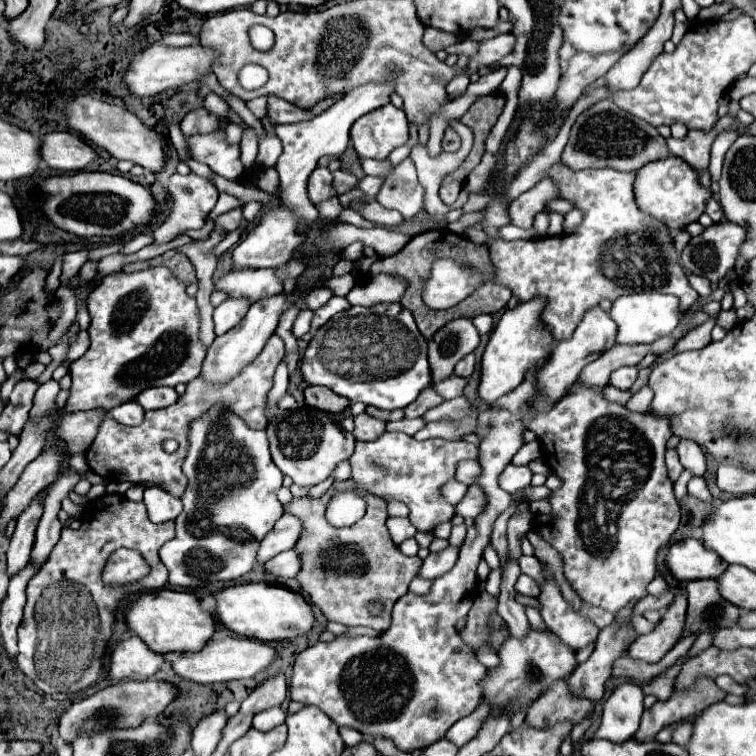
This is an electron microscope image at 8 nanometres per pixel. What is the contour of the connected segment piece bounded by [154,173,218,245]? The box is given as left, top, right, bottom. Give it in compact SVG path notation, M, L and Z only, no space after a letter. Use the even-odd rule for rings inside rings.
M174 173L168 181L168 191L170 191L170 197L172 197L172 207L170 207L170 215L164 219L164 223L158 229L154 229L154 243L156 245L172 241L182 231L202 229L206 215L214 209L216 199L218 199L218 189L216 189L214 181L200 177L196 173L188 173L188 175Z

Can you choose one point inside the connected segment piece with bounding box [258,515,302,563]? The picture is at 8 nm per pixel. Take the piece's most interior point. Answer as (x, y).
(288, 530)

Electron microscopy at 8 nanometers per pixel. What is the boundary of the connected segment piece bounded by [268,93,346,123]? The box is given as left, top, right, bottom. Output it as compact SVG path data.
M346 93L330 95L330 97L322 99L322 101L318 101L310 109L302 109L302 107L292 105L288 101L282 101L282 99L274 97L274 95L268 95L268 117L270 117L272 123L300 123L300 121L308 121L308 119L314 119L316 115L320 115L322 111L326 111L338 99L342 99L342 95L346 95Z

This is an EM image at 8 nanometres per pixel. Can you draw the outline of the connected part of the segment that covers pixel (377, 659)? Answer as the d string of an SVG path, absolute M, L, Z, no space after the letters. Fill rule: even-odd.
M488 409L478 415L476 435L480 437L478 463L482 467L482 473L476 477L474 485L482 487L486 495L486 507L474 519L474 525L468 527L456 565L452 567L452 571L448 571L446 575L438 577L432 583L432 589L428 595L416 597L408 593L400 597L392 609L392 625L382 635L356 637L356 639L336 637L330 643L316 643L314 647L308 647L306 651L302 651L294 663L292 697L290 697L292 701L320 707L338 725L354 727L360 733L388 737L394 741L394 745L400 751L406 751L406 753L416 749L418 751L426 749L434 741L442 739L458 719L470 715L480 705L482 679L486 679L488 669L476 659L472 649L462 643L454 625L458 619L468 615L472 601L478 595L476 567L478 567L478 561L482 559L482 551L490 545L490 533L492 533L494 521L512 505L512 497L500 489L498 477L504 471L504 467L512 461L516 451L524 445L524 431L526 431L526 421L518 415L512 415L506 409Z

